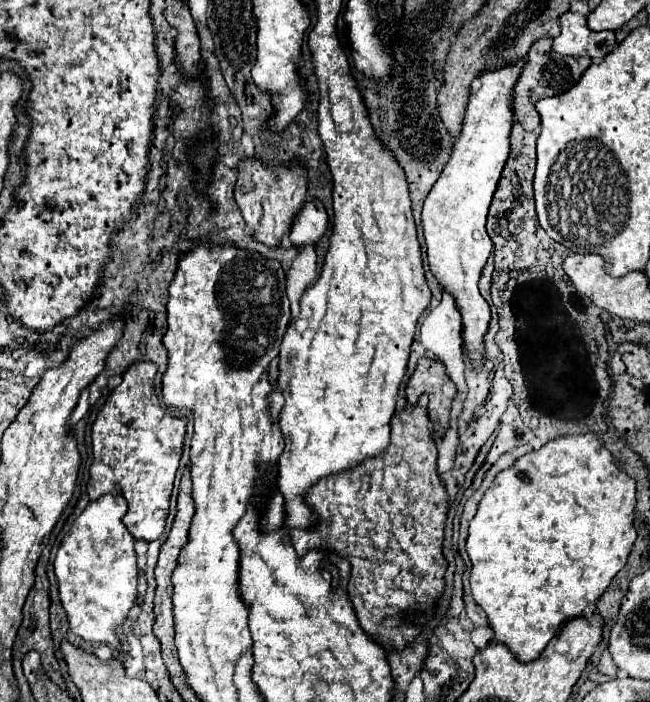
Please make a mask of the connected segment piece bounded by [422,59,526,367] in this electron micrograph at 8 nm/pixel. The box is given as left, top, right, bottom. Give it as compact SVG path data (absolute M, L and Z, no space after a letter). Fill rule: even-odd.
M526 59L508 63L506 67L484 71L470 85L470 101L466 107L464 127L454 143L454 153L446 163L440 179L424 201L422 221L428 247L428 263L444 291L450 291L462 315L462 337L472 363L478 367L482 359L482 337L488 331L490 305L478 291L482 269L494 249L486 231L486 215L494 197L500 173L510 153L510 131L514 123L514 87Z

